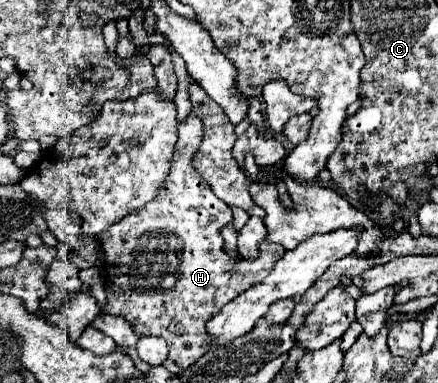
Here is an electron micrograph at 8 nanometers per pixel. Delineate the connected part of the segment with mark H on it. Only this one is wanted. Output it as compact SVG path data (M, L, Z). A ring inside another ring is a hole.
M193 113L179 125L179 141L171 157L171 169L161 189L157 191L157 197L147 203L147 207L133 211L131 219L121 219L119 223L107 227L103 235L99 235L99 245L107 265L103 267L107 293L103 313L123 317L133 325L133 331L137 335L163 337L169 347L169 359L177 367L189 367L209 351L209 333L205 329L205 323L211 319L211 315L219 313L227 301L235 297L231 295L231 285L227 283L227 267L241 259L240 256L232 259L229 257L225 241L221 237L221 229L233 219L231 207L215 197L211 187L207 187L207 183L203 183L203 179L199 179L197 171L191 167L191 159L199 147L199 139L203 139L201 125L203 123L199 123L199 117Z

